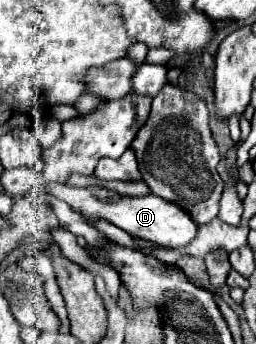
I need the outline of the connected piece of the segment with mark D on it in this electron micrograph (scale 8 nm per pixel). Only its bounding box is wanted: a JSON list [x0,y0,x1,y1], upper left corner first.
[49,184,197,248]

